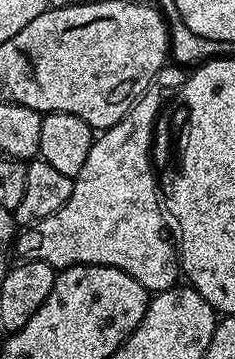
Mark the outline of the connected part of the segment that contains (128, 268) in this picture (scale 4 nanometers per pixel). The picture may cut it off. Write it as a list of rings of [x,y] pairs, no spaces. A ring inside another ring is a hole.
[[[167,65],[160,69],[160,73],[156,73],[150,88],[134,102],[126,116],[116,121],[116,125],[105,128],[95,138],[92,149],[88,149],[88,158],[80,168],[80,173],[73,176],[72,197],[68,197],[68,201],[64,201],[64,205],[60,205],[60,209],[56,209],[52,217],[44,217],[44,221],[29,224],[23,230],[26,232],[17,236],[16,251],[18,247],[19,253],[22,254],[19,256],[39,259],[55,269],[75,267],[81,263],[115,267],[128,273],[128,277],[136,277],[136,281],[140,281],[140,285],[144,285],[151,293],[166,291],[175,286],[176,267],[172,262],[172,243],[170,247],[169,241],[162,236],[164,207],[160,202],[160,187],[158,191],[157,185],[154,184],[154,167],[150,164],[150,142],[154,139],[154,122],[158,119],[158,110],[162,107],[166,87],[181,88],[187,78],[187,72],[178,65]]]

